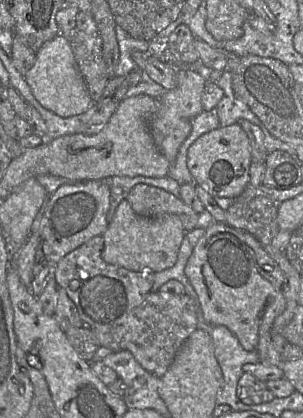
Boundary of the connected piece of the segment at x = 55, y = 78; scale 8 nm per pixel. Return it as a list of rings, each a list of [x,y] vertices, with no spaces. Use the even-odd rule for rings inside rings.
[[[58,34],[39,49],[35,64],[26,73],[24,79],[41,106],[60,117],[82,114],[89,109],[93,102],[76,64],[70,43],[61,34]]]

